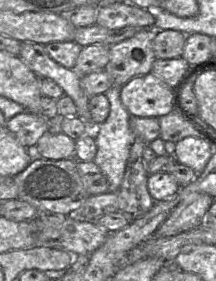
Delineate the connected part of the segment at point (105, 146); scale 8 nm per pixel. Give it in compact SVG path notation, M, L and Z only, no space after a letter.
M113 86L107 90L104 95L109 101L110 111L105 122L92 128L97 146L97 153L94 158L94 162L108 180L109 193L116 193L123 181L130 148L135 140L135 136L130 127L131 115L123 106L120 99L120 87Z

